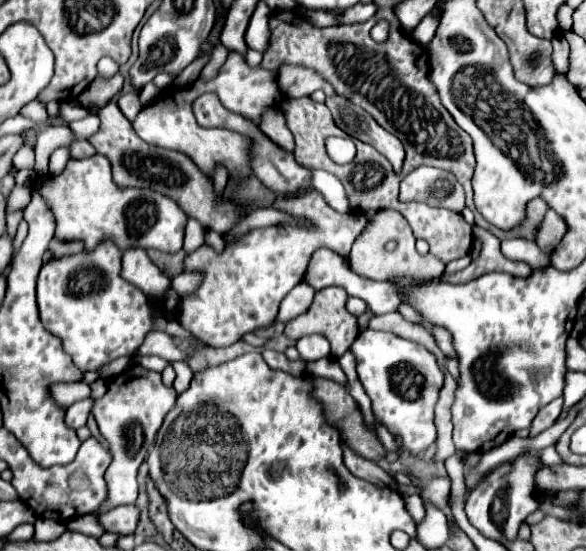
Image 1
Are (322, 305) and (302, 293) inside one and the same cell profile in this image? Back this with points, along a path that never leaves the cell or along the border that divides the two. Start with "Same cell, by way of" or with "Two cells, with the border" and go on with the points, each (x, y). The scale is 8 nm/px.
Two cells, with the border (286, 323), (307, 311), (307, 308), (313, 303), (316, 291)

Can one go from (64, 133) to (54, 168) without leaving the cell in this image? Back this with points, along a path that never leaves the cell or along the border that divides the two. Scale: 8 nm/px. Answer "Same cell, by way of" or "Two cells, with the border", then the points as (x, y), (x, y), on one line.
Two cells, with the border (48, 174), (49, 158), (51, 157), (51, 154), (61, 146), (69, 147)

